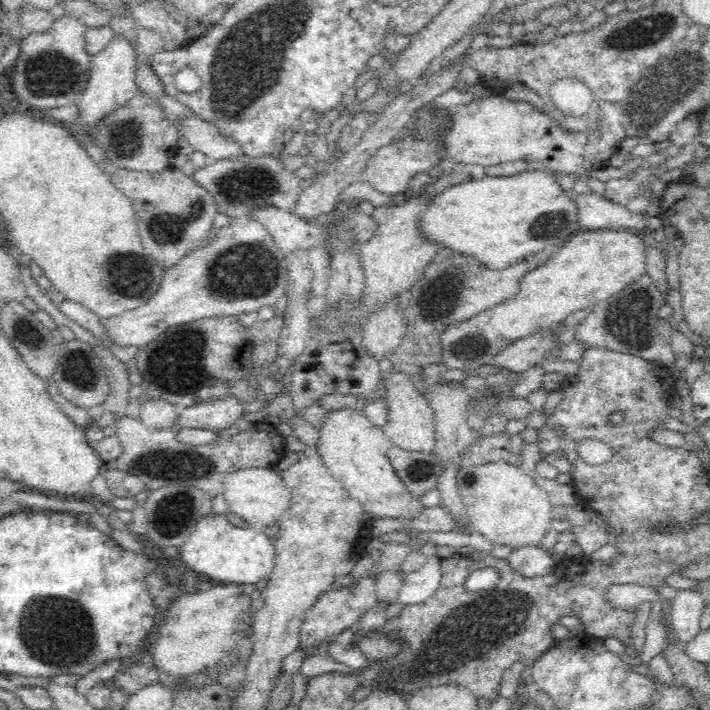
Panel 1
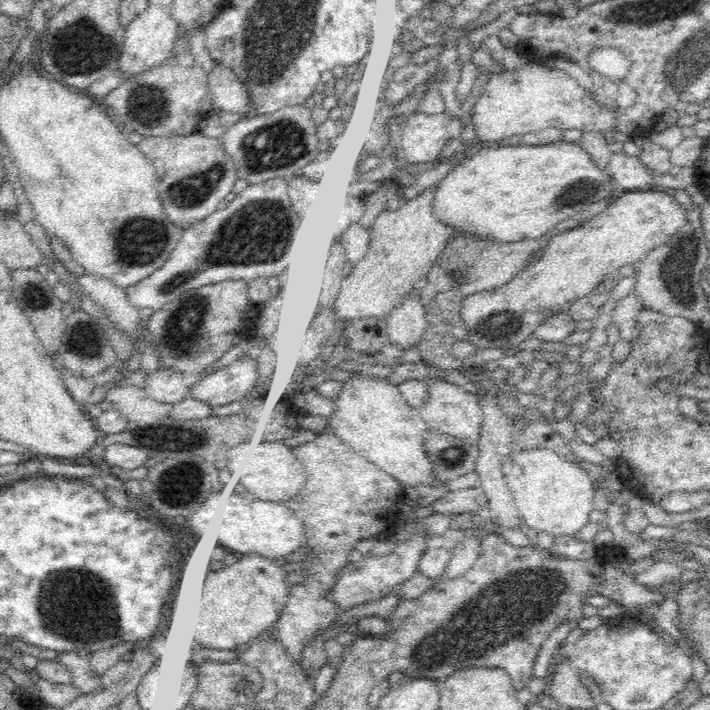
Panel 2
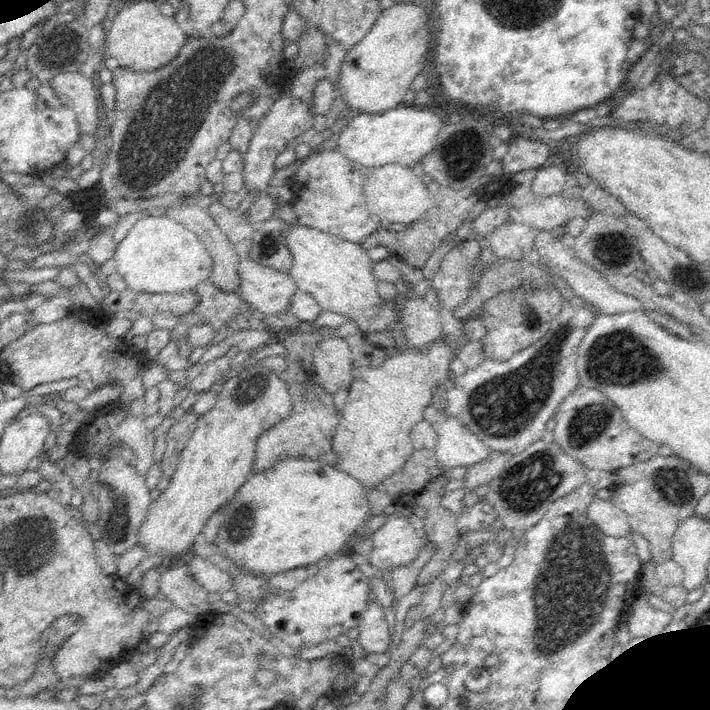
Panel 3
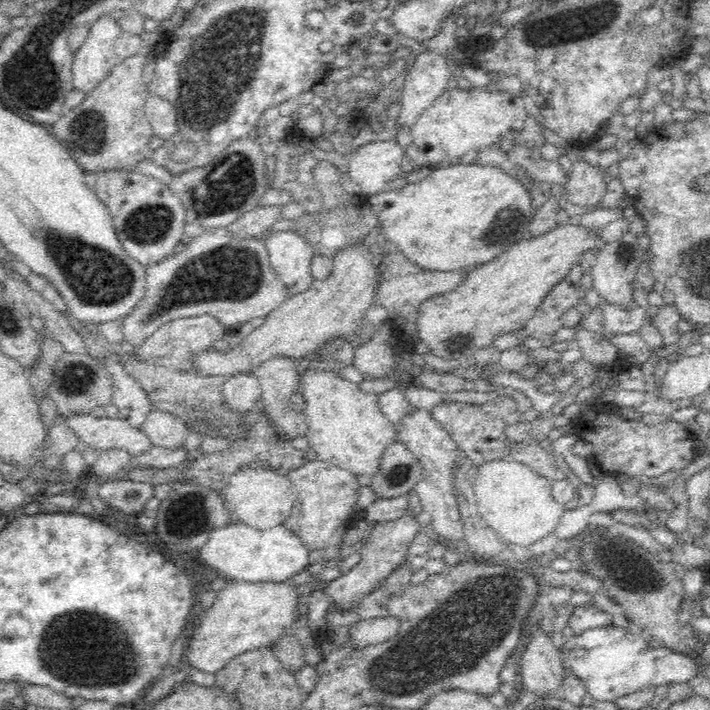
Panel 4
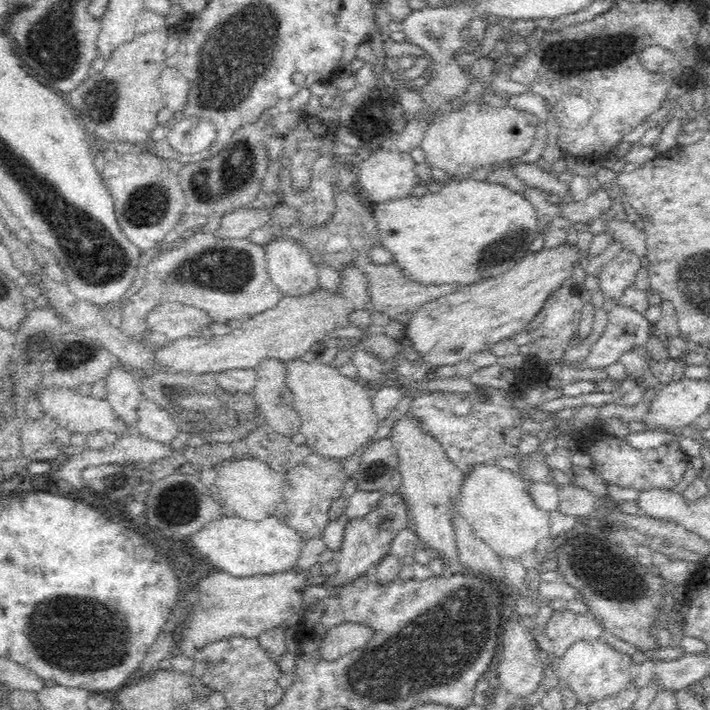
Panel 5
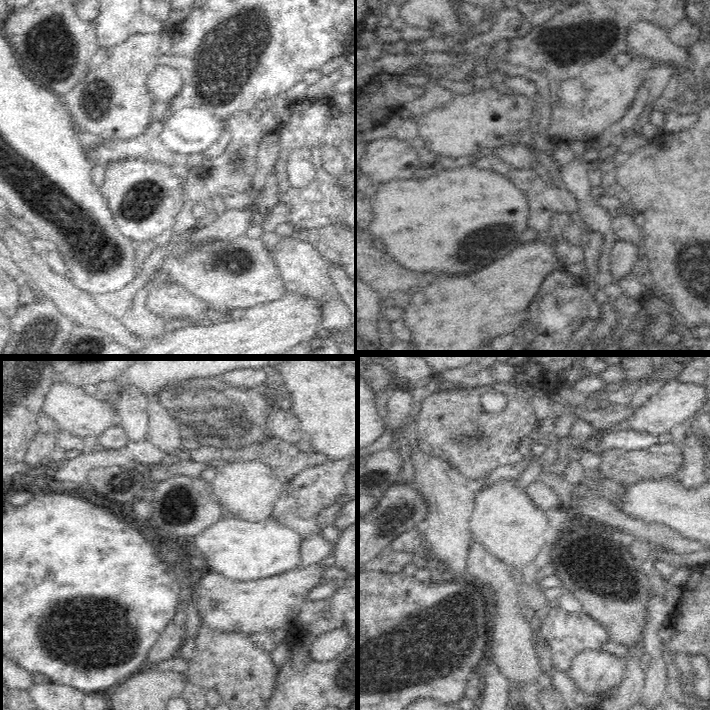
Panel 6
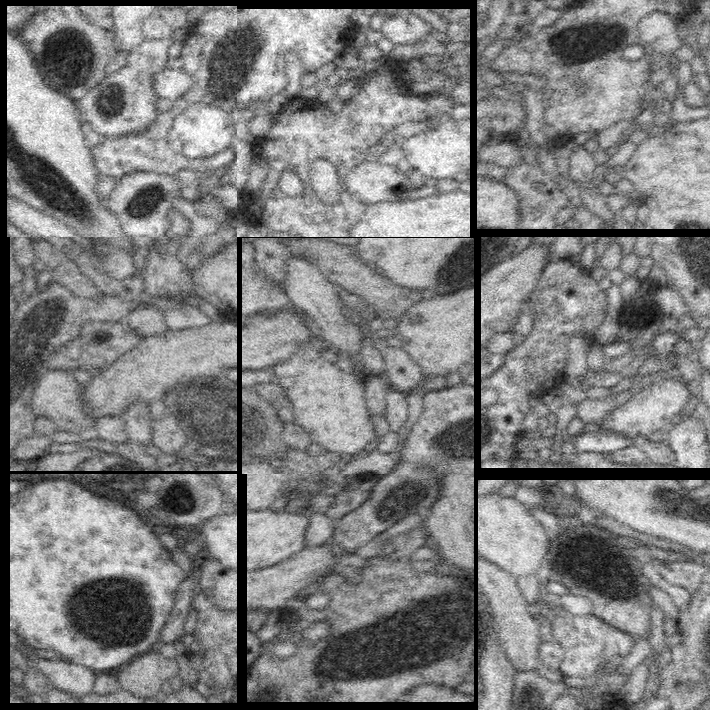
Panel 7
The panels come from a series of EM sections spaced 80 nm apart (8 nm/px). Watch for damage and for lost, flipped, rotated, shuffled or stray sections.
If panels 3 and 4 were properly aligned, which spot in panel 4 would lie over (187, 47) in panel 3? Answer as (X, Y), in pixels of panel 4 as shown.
(420, 699)

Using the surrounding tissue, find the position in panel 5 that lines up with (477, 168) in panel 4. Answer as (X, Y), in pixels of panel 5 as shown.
(493, 185)

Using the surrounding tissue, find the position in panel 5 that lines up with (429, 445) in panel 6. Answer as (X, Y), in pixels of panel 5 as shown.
(416, 434)

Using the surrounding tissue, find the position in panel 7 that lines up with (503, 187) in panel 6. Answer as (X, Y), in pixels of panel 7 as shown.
(504, 191)

